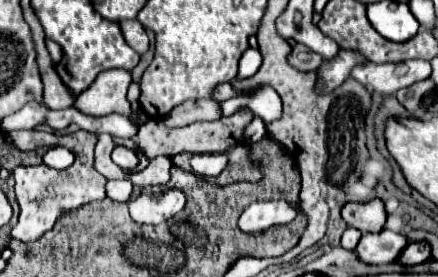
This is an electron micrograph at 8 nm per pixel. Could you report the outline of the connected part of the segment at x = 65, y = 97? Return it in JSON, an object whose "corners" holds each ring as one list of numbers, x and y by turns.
{"corners":[[30,22,32,28,32,36,36,42,36,52,38,52,38,66,40,66,40,74,44,80,44,104,50,110,60,110,60,108,68,108,74,104,74,94,70,94,70,90,66,90,66,86,62,86,62,80,58,78,56,66,46,50,46,40,44,40,44,32,42,28,34,22]]}

